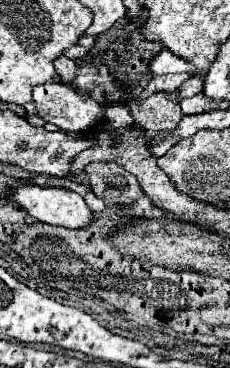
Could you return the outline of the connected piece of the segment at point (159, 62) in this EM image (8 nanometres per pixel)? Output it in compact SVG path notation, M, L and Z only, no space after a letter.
M165 48L151 60L149 68L155 76L175 74L175 72L191 72L191 64L187 64L187 60L181 60L181 56L175 56L171 50L165 50Z

